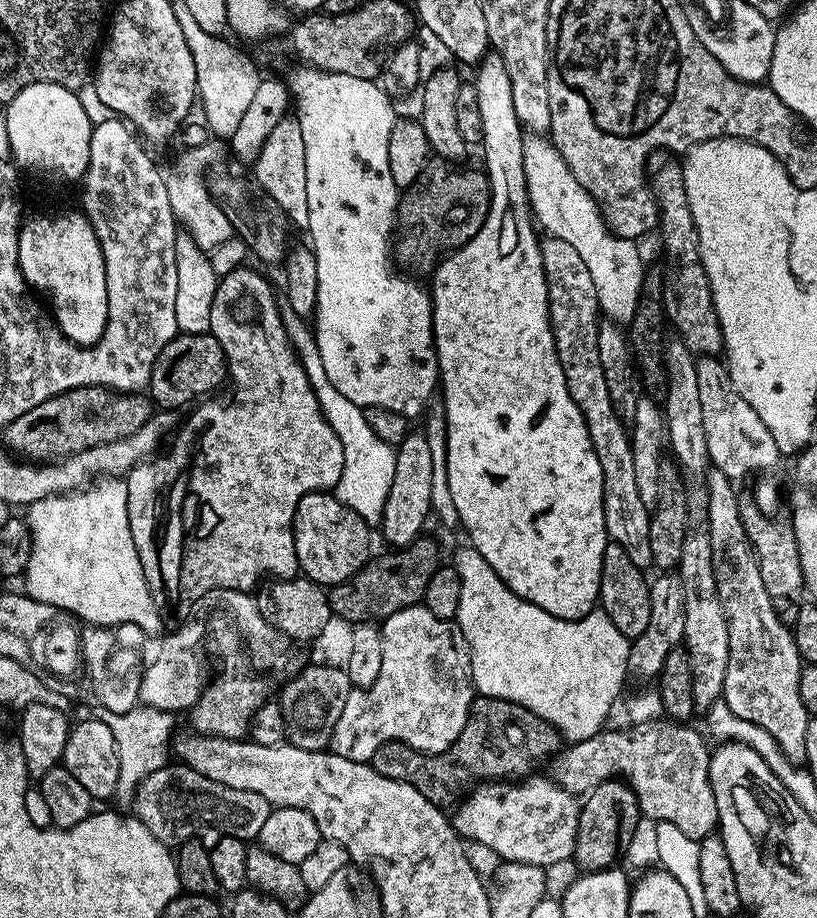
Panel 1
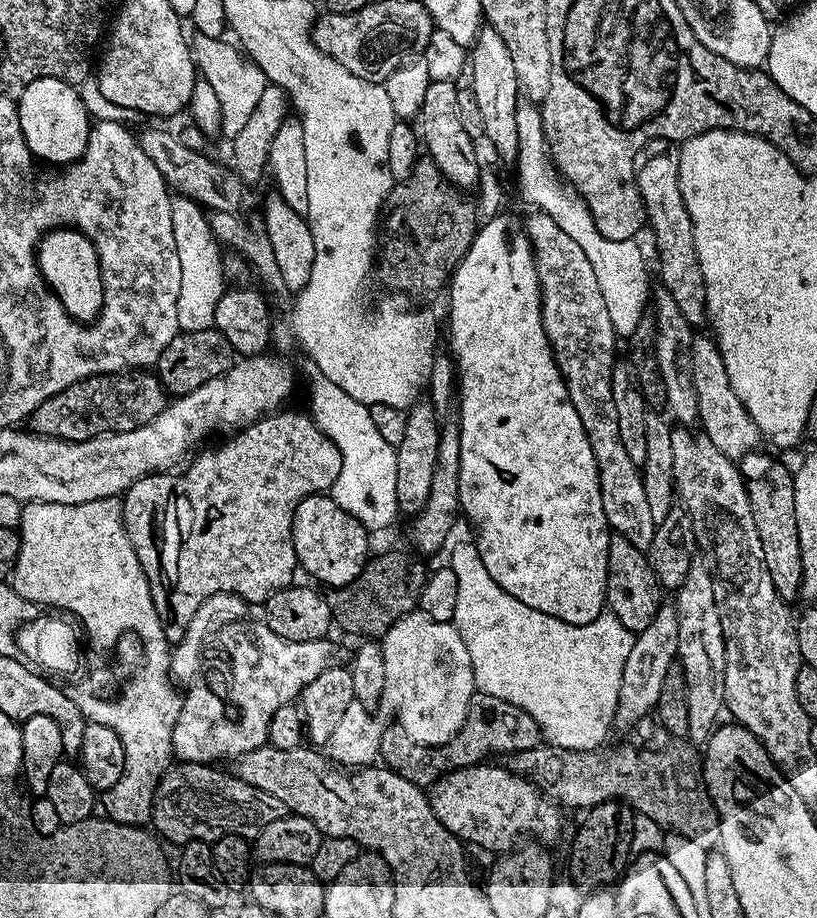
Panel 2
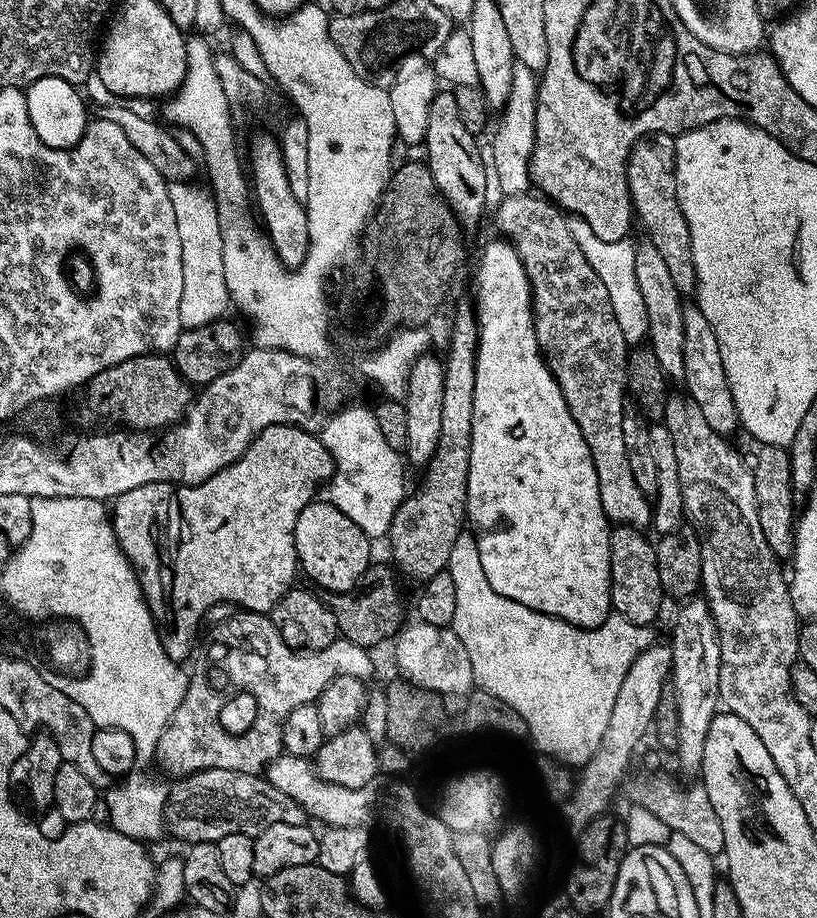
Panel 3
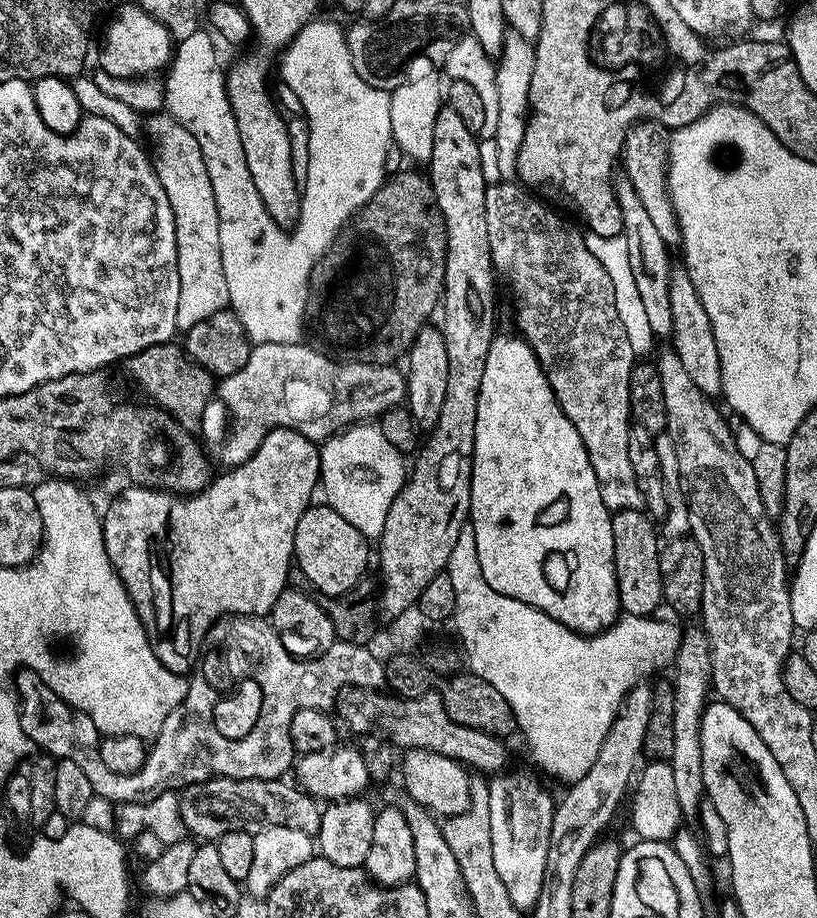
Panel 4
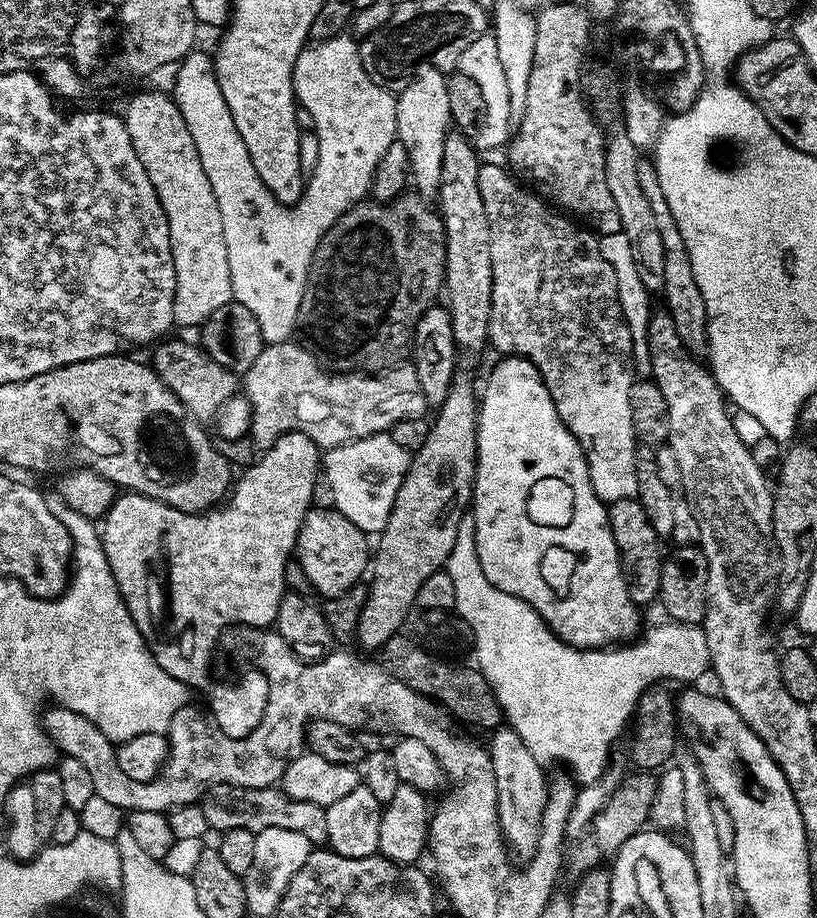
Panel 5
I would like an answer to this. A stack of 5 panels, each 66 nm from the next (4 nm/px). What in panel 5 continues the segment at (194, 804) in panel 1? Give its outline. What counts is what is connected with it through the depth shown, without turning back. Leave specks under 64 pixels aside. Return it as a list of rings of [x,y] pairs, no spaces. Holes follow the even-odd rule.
[[[219,784],[202,797],[202,811],[209,829],[220,828],[221,833],[230,830],[250,830],[258,833],[262,830],[277,828],[278,830],[298,830],[298,834],[306,834],[313,846],[320,846],[327,841],[326,818],[324,808],[314,802],[291,800],[283,790],[271,788],[243,788]]]

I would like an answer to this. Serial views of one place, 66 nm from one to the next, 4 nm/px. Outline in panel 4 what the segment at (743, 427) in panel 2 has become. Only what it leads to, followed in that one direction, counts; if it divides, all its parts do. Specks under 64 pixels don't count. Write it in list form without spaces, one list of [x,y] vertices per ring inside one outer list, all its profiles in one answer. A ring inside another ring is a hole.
[[[683,266],[673,267],[670,274],[670,311],[674,313],[674,330],[670,337],[670,348],[682,358],[682,366],[686,374],[706,395],[713,398],[723,393],[722,362],[718,358],[718,342],[714,342],[714,326],[710,326],[710,317],[706,314],[706,306],[702,306],[702,298],[698,290],[694,290],[694,282],[690,282],[690,274]]]

